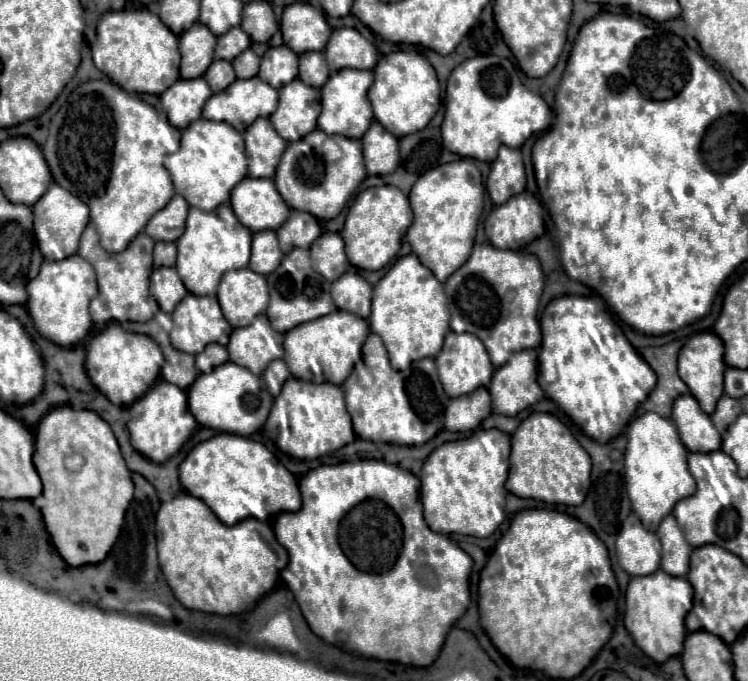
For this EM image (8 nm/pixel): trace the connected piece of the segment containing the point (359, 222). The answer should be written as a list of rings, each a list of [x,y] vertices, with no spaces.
[[[375,186],[375,188],[363,190],[349,206],[345,228],[341,232],[349,262],[361,270],[381,270],[397,256],[401,248],[401,238],[403,238],[401,230],[407,232],[411,222],[413,222],[413,212],[411,212],[409,200],[399,188]]]

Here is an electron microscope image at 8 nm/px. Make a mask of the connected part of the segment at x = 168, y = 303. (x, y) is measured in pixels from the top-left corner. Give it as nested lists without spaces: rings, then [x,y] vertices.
[[[157,268],[151,274],[151,286],[149,286],[151,296],[157,300],[159,308],[167,314],[173,312],[177,302],[187,296],[187,290],[177,274],[175,268]]]

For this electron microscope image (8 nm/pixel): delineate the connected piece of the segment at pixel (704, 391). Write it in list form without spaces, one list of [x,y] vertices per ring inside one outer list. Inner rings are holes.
[[[701,332],[695,334],[685,348],[681,348],[679,352],[679,376],[681,380],[687,384],[687,388],[691,390],[691,396],[697,398],[699,406],[707,412],[713,414],[717,400],[723,396],[723,372],[725,372],[725,362],[721,358],[723,354],[723,346],[721,346],[721,338],[717,338],[717,334],[713,332]]]

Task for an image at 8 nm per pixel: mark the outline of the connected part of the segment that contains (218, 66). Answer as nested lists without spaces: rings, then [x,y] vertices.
[[[215,60],[215,62],[209,66],[209,70],[205,72],[203,78],[209,82],[211,90],[217,92],[217,90],[225,90],[225,86],[229,86],[231,82],[235,82],[235,70],[233,70],[231,62]]]

